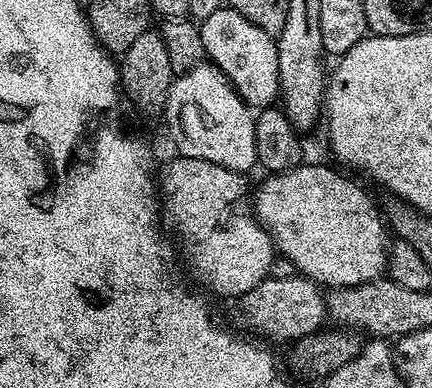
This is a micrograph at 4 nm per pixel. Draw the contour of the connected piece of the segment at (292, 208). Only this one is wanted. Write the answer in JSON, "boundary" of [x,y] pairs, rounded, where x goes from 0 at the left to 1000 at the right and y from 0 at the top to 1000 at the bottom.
{"boundary":[[[720,420],[708,425],[694,425],[669,436],[667,441],[650,441],[644,446],[627,446],[616,454],[618,464],[602,477],[600,485],[588,485],[586,492],[586,552],[609,588],[613,588],[627,606],[627,621],[637,629],[639,649],[653,665],[678,673],[685,701],[706,711],[711,719],[725,722],[750,745],[773,745],[778,740],[815,740],[817,735],[836,735],[838,729],[852,729],[866,719],[880,716],[889,706],[891,691],[900,678],[900,585],[891,572],[889,557],[882,552],[880,536],[873,523],[850,505],[850,492],[840,482],[829,482],[813,461],[801,461],[792,451],[792,438],[773,441],[766,430],[755,430],[748,420]]]}

